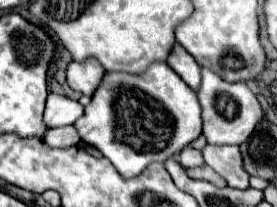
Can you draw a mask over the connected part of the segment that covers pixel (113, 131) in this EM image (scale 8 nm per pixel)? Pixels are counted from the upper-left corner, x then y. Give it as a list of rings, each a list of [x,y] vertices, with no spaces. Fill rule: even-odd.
[[[155,62],[149,64],[143,74],[105,72],[101,84],[91,96],[91,102],[85,106],[83,116],[75,122],[75,128],[81,140],[89,146],[95,146],[123,178],[133,178],[151,162],[163,162],[177,156],[201,134],[201,106],[197,94],[165,62]]]

